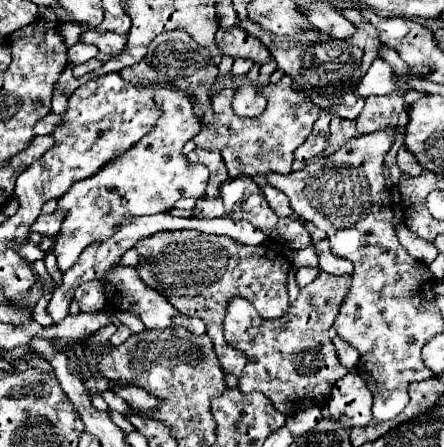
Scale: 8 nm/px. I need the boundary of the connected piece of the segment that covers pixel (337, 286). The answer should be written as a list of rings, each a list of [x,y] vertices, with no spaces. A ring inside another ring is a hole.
[[[321,270],[311,285],[299,291],[297,301],[289,305],[289,311],[275,321],[261,319],[247,299],[233,297],[227,305],[223,327],[227,343],[247,355],[239,391],[265,393],[275,409],[287,417],[305,411],[305,407],[325,407],[331,385],[347,373],[337,361],[329,329],[349,291],[349,283],[351,275],[329,275]]]

